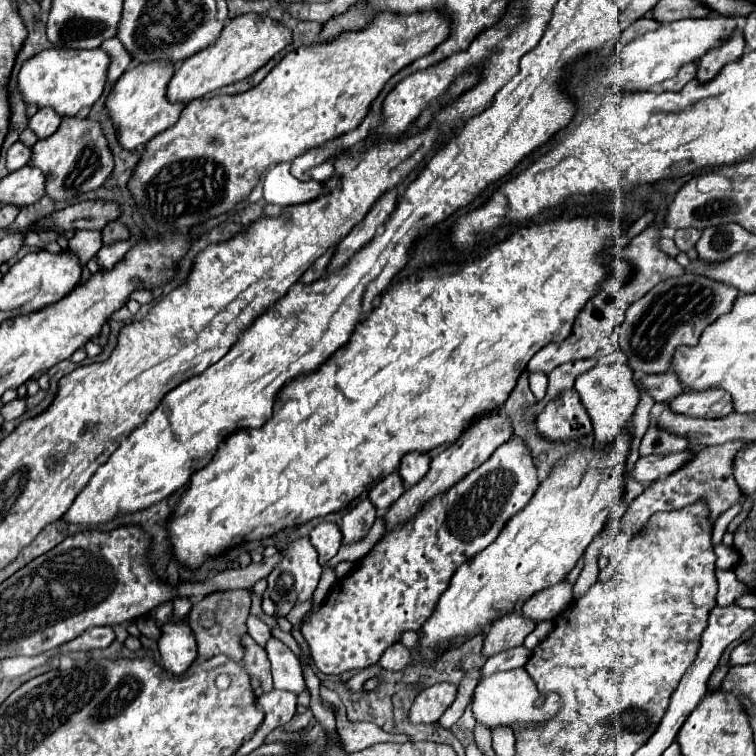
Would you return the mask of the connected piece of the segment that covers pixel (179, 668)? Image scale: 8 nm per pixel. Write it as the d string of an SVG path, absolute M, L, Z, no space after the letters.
M175 597L175 611L173 619L161 627L161 639L159 639L159 653L165 671L171 675L183 675L189 671L189 667L197 659L197 641L191 633L191 629L183 623L185 613L191 609L191 601L187 597Z

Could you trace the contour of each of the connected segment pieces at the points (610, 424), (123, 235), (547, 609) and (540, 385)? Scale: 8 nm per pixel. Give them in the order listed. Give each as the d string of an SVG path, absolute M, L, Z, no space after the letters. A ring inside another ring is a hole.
M595 365L575 379L575 391L579 393L583 407L591 417L595 429L595 445L613 445L621 433L629 431L629 421L639 403L639 391L633 385L633 371L627 365Z
M111 221L107 227L103 227L101 235L103 235L103 245L111 245L111 243L117 243L117 241L127 241L129 229L119 221Z
M561 581L559 585L553 585L551 589L545 589L543 593L537 593L527 605L523 605L521 613L523 617L531 621L545 621L545 619L555 619L567 609L573 601L571 597L573 587L567 581Z
M529 373L529 385L531 385L531 391L533 391L535 399L543 397L543 393L547 389L547 375L543 375L543 373Z

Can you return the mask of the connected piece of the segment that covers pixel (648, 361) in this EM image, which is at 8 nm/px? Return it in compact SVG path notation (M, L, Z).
M695 273L661 281L639 301L629 305L625 321L619 327L619 347L629 359L627 365L635 373L665 373L675 347L695 345L701 331L731 309L737 293L739 291L731 285Z

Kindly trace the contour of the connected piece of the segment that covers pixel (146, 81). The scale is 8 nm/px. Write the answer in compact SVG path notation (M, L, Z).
M137 65L135 69L125 71L113 85L105 105L121 147L135 151L139 145L145 145L149 139L153 139L157 133L165 131L179 119L183 105L169 103L165 97L165 89L171 75L173 65Z

